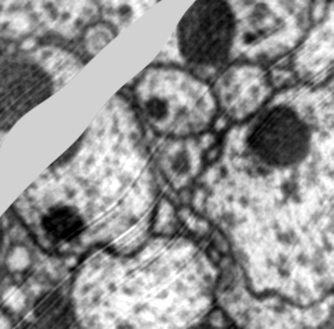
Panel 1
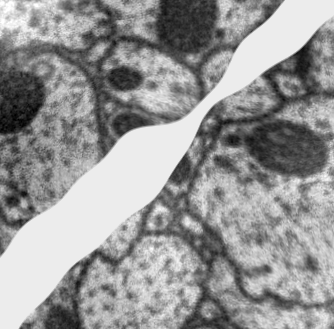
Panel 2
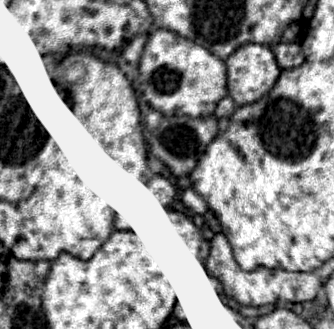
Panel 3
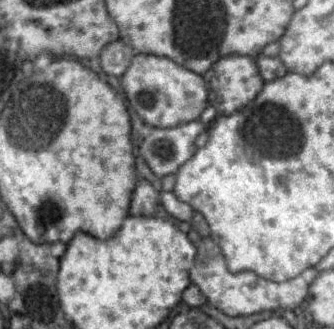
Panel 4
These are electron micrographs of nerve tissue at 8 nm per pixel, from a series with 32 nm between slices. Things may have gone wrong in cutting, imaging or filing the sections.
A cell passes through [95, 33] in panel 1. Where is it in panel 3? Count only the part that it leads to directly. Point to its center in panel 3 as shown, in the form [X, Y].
[133, 52]

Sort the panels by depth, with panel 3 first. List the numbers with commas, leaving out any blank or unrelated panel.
3, 2, 4, 1

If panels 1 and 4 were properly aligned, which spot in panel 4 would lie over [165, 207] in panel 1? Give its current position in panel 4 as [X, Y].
[145, 188]

